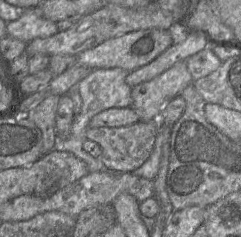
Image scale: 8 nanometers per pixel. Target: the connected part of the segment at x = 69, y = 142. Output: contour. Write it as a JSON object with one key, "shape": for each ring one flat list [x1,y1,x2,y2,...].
{"shape":[[122,68,111,69,94,69,92,72,82,79,76,88,82,99,80,112,75,115,72,123,70,135,66,139,58,139,54,149,67,151,84,161,89,172,107,171,101,158,94,158,83,149,83,143,86,139,86,131,89,127,91,119,98,113,111,108,128,108,132,107,133,100,131,96,131,87,126,83,126,77,129,72]]}

